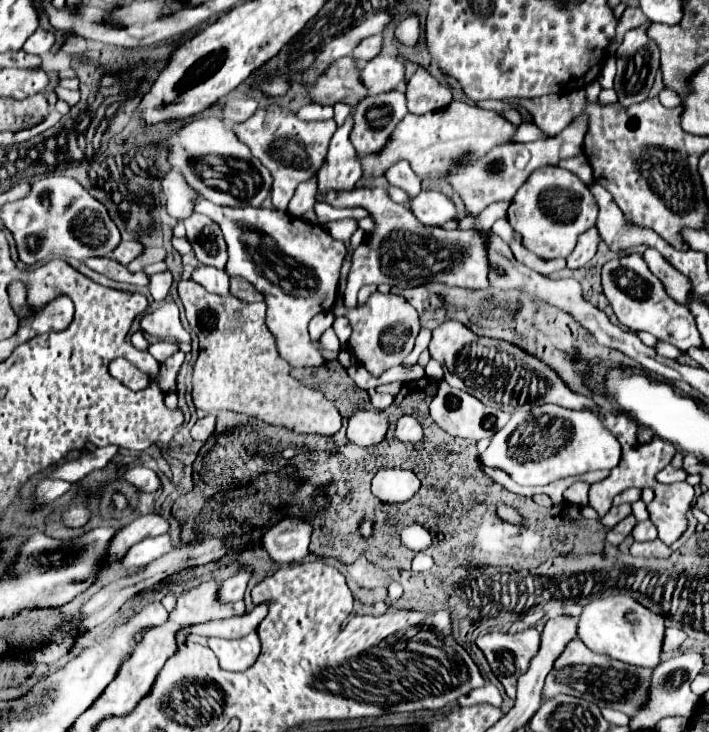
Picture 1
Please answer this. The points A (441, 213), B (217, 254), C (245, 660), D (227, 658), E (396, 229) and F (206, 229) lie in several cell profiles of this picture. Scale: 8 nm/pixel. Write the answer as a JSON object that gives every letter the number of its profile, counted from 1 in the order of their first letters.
{"A":1,"B":2,"C":3,"D":3,"E":4,"F":2}

